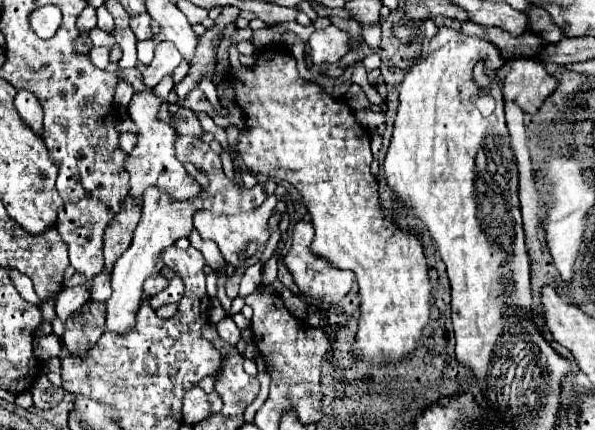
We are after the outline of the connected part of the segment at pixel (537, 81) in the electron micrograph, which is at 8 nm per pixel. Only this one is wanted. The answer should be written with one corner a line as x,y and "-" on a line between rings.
531,58
507,60
503,68
509,68
509,72
499,72
493,82
501,82
505,100
513,100
527,114
535,114
557,88
557,78

